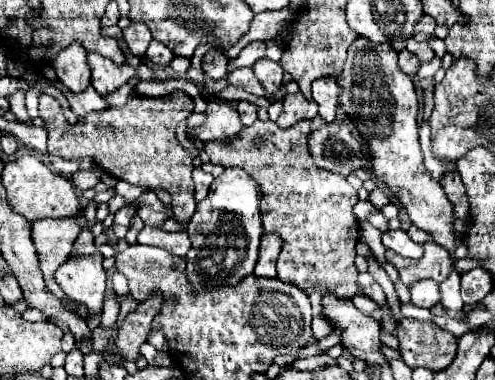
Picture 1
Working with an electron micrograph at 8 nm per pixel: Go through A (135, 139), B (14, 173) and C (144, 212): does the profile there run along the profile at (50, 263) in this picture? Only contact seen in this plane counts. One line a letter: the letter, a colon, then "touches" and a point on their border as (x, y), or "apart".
A: apart
B: touches (56, 218)
C: apart

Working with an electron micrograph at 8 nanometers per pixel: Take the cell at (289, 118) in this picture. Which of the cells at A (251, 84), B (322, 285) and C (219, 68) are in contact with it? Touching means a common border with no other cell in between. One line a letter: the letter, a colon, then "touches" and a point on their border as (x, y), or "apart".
A: apart
B: touches (291, 125)
C: apart

